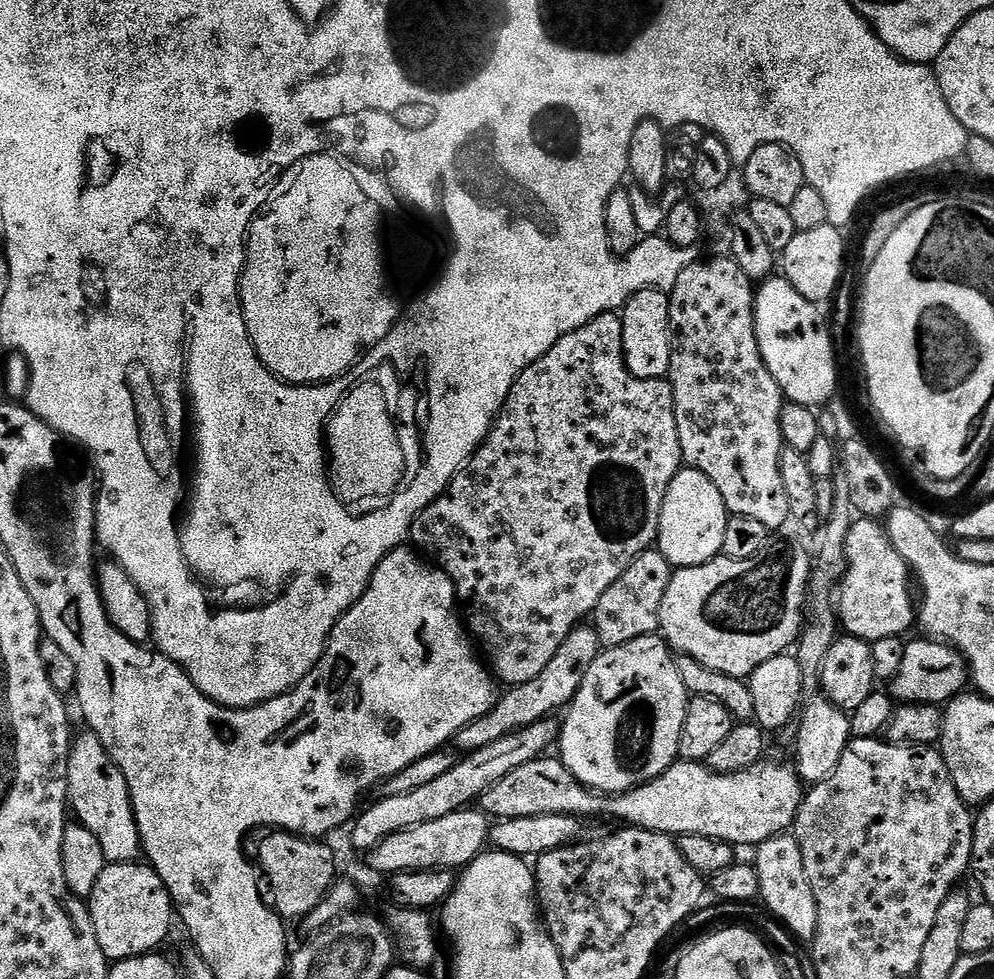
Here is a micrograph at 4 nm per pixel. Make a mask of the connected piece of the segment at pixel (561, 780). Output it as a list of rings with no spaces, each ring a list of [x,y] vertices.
[[[541,758],[531,760],[506,774],[494,786],[490,786],[478,797],[479,811],[493,821],[530,818],[534,814],[570,814],[581,818],[611,818],[613,821],[634,828],[645,828],[647,832],[661,832],[673,838],[702,834],[706,838],[721,840],[733,846],[752,844],[758,846],[775,836],[785,835],[795,825],[800,804],[806,795],[805,785],[800,779],[799,771],[791,763],[779,764],[776,760],[765,758],[760,763],[734,774],[714,772],[707,763],[695,760],[677,759],[658,778],[648,780],[645,784],[629,792],[595,792],[588,788],[568,769],[559,758]]]

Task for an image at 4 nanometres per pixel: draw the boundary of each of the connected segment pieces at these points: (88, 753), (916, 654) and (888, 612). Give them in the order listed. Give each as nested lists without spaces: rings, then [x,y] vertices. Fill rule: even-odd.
[[[84,730],[81,736],[79,733],[68,753],[68,803],[78,823],[98,838],[107,863],[130,864],[141,859],[140,835],[126,778],[91,730]]]
[[[919,638],[909,639],[906,643],[906,655],[902,658],[902,670],[891,680],[892,696],[896,702],[906,704],[947,705],[949,700],[961,695],[964,687],[970,684],[968,661],[949,644],[939,644],[937,640]]]
[[[856,518],[853,519],[852,528],[849,531],[848,542],[845,548],[845,554],[848,556],[848,569],[845,572],[844,579],[838,585],[838,619],[842,625],[843,631],[850,636],[856,636],[860,640],[873,641],[878,638],[894,638],[895,636],[903,637],[904,631],[908,627],[915,625],[918,620],[918,604],[912,601],[912,588],[914,592],[914,580],[910,575],[910,569],[902,558],[902,554],[898,554],[898,550],[893,546],[892,539],[888,536],[885,525],[877,522],[872,518]]]

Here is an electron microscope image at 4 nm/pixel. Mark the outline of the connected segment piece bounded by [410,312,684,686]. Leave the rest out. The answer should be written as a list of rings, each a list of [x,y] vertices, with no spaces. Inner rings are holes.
[[[604,312],[586,326],[560,337],[545,351],[542,358],[538,358],[538,362],[529,364],[526,370],[522,370],[496,417],[495,424],[488,431],[488,437],[449,482],[447,490],[416,516],[410,533],[411,543],[452,580],[456,599],[463,602],[462,612],[466,617],[467,631],[478,645],[493,677],[501,685],[515,686],[538,678],[538,674],[546,670],[550,658],[558,654],[558,646],[562,646],[568,635],[587,621],[584,620],[587,616],[589,619],[595,613],[602,594],[606,594],[606,590],[610,590],[610,586],[618,582],[618,578],[631,566],[632,561],[657,543],[662,502],[666,498],[670,482],[674,482],[683,464],[684,455],[678,442],[672,385],[667,379],[640,380],[630,374],[624,361],[622,319],[616,312]]]

